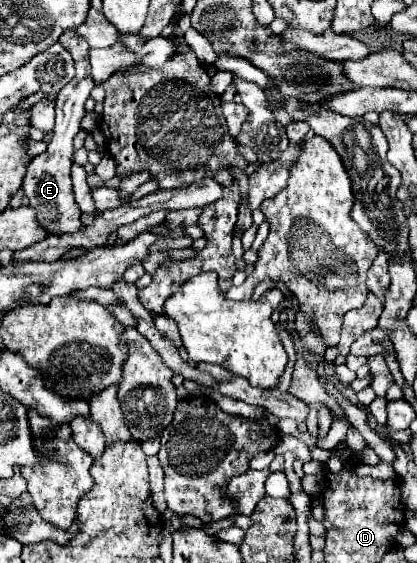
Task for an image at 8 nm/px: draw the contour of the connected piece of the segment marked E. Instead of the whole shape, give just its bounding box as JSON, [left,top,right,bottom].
[23,32,93,234]

